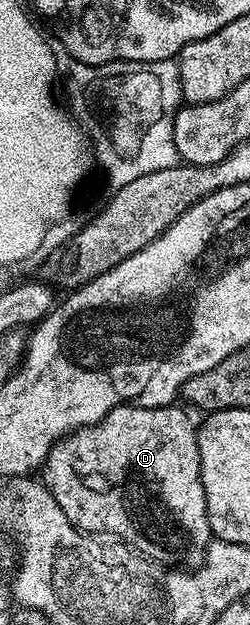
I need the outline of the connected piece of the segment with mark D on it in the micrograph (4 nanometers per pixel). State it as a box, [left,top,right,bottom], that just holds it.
[40,404,212,568]

